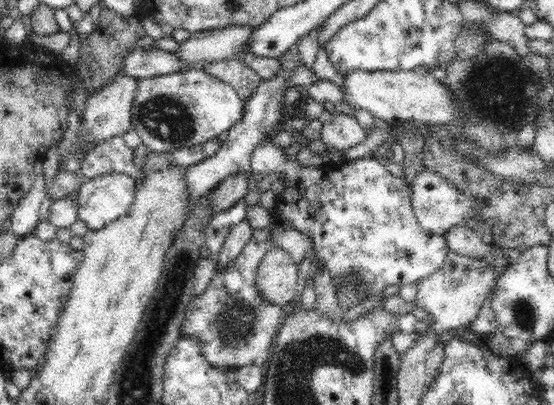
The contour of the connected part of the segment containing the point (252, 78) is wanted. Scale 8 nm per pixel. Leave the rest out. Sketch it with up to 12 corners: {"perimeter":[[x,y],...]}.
{"perimeter":[[234,59],[205,63],[203,70],[233,85],[244,102],[258,75]]}

